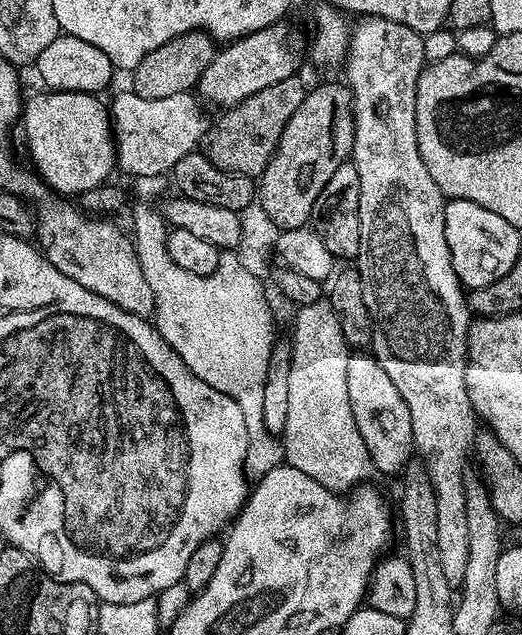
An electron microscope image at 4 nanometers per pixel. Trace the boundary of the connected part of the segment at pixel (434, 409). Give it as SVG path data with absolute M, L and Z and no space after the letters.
M368 16L360 19L360 24L354 25L351 33L351 47L347 50L345 69L347 68L346 87L351 89L351 107L355 110L355 141L351 156L357 174L359 175L359 229L361 230L361 246L357 257L357 271L363 289L363 307L366 319L371 326L370 351L375 360L389 374L393 386L397 386L397 394L405 398L405 406L409 406L409 422L411 423L411 437L415 443L414 451L418 459L423 461L429 474L429 482L435 491L437 500L437 550L441 554L441 570L445 570L445 578L452 586L463 583L465 574L465 562L469 562L469 530L465 519L465 471L469 453L473 448L473 433L477 428L477 417L471 411L469 394L465 386L465 366L467 365L467 330L472 323L473 316L467 306L465 289L460 284L457 274L453 270L453 258L449 254L449 242L445 242L447 231L447 216L443 213L445 197L439 191L437 182L429 178L429 170L425 168L425 162L421 162L421 150L417 146L417 82L423 73L425 59L423 60L423 40L420 33L414 32L409 26L401 26L401 22L386 20L380 16Z

